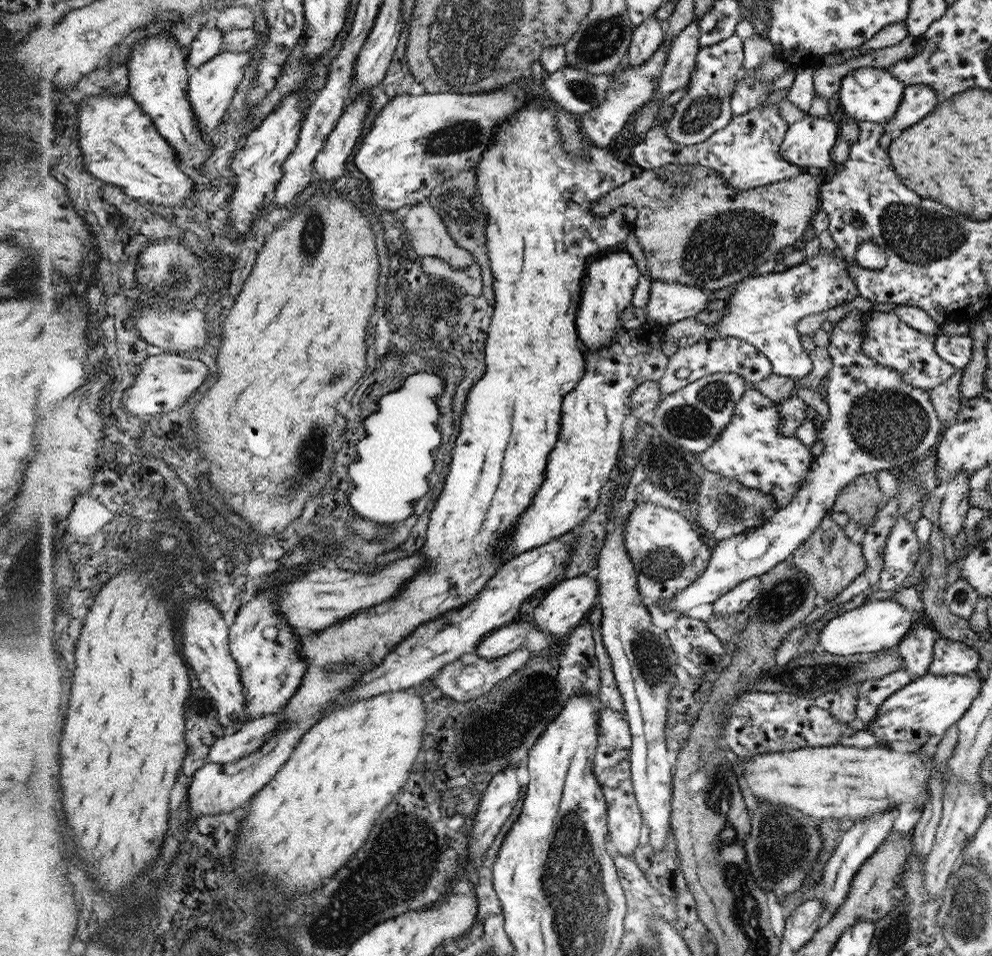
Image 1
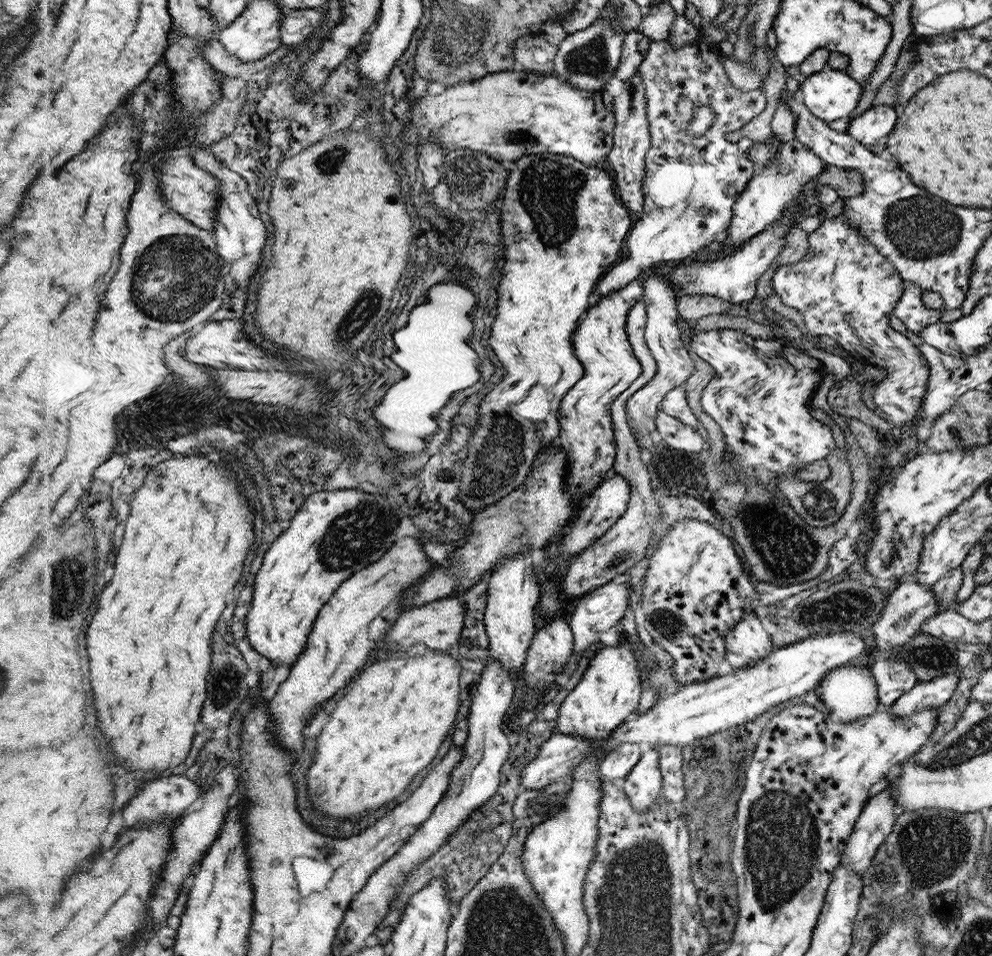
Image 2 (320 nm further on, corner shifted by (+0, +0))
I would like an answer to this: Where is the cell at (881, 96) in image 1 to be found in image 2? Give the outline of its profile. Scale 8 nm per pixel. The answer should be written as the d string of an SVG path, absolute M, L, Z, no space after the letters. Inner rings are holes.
M827 68L801 78L799 96L813 115L826 123L849 117L862 96L862 84L840 70Z

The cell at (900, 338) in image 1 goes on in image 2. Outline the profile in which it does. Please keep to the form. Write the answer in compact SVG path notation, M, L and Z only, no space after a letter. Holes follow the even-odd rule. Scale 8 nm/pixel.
M842 214L834 218L822 217L820 226L809 234L809 246L813 252L809 259L778 267L778 272L771 278L776 294L784 305L802 314L806 328L812 335L834 339L836 346L840 346L852 358L865 361L878 378L884 377L873 393L874 404L883 414L882 418L898 428L914 426L922 414L921 402L926 392L929 365L918 352L919 348L888 324L888 316L901 301L905 290L900 272L854 225L847 223Z

